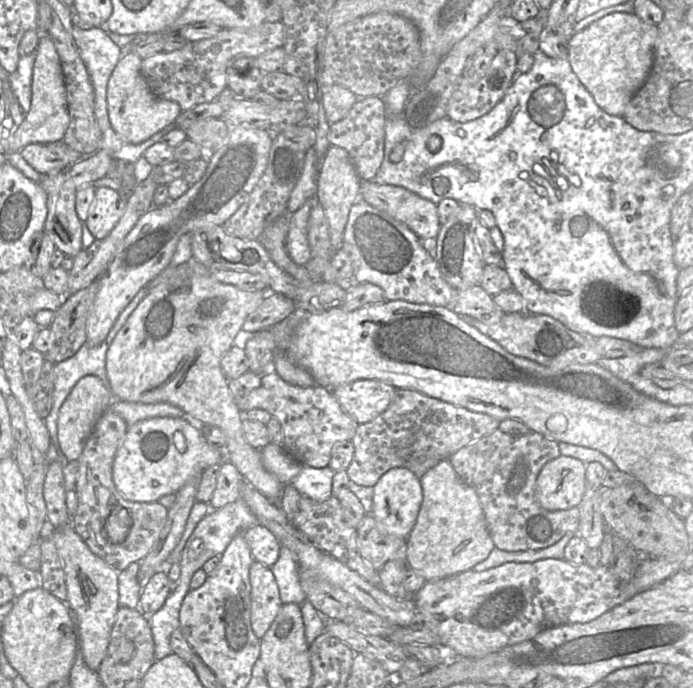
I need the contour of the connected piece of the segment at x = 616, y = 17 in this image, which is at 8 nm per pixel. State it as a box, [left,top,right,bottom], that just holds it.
[567,12,656,116]

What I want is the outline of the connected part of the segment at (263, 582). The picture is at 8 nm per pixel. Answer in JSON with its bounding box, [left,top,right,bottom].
[248,562,282,638]

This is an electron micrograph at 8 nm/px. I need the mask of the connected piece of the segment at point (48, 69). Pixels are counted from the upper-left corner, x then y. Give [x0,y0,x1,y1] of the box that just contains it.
[5,34,69,153]

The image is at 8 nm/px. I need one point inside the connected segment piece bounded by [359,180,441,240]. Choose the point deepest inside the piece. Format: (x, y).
(420, 215)

